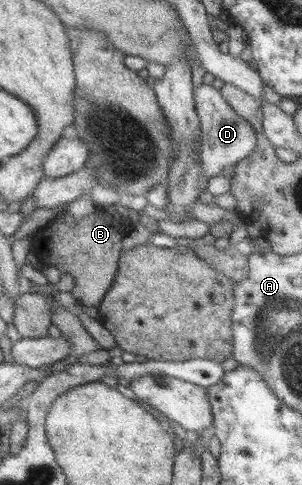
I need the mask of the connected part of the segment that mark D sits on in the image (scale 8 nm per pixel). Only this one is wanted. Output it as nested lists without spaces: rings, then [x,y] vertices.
[[[202,84],[194,88],[194,101],[202,130],[202,173],[200,174],[200,189],[198,190],[201,194],[203,191],[207,191],[207,182],[210,178],[222,174],[225,166],[235,165],[254,149],[257,144],[257,133],[253,125],[239,116],[229,106],[222,92],[216,90],[213,85]]]

